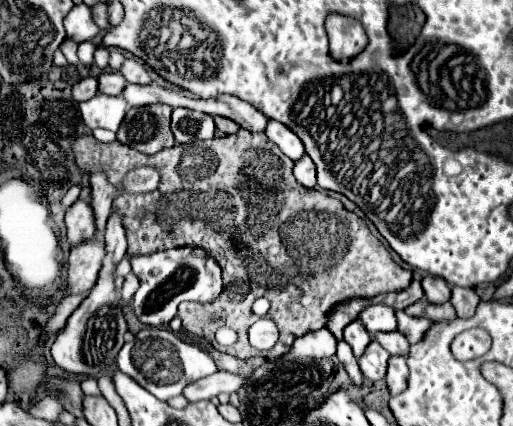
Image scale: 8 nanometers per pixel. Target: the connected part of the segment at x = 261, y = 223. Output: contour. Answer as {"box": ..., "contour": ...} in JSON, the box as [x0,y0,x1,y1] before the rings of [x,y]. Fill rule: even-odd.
{"box":[72,130,412,360],"contour":[[[238,130],[230,136],[214,136],[204,142],[188,142],[166,148],[154,156],[142,154],[126,144],[110,142],[102,144],[94,136],[80,136],[72,144],[76,164],[86,172],[96,172],[100,166],[108,172],[108,180],[114,186],[122,186],[128,170],[140,166],[152,166],[160,170],[160,186],[148,194],[128,194],[120,190],[114,206],[124,216],[124,228],[128,238],[130,254],[152,254],[168,248],[204,248],[222,268],[224,290],[210,302],[182,302],[178,316],[182,318],[184,330],[208,338],[219,352],[228,352],[236,358],[262,356],[276,360],[290,352],[296,338],[318,330],[326,324],[328,312],[352,298],[372,298],[384,292],[398,292],[410,284],[412,272],[398,266],[384,244],[368,230],[368,224],[354,212],[346,210],[344,204],[318,190],[308,190],[292,176],[294,162],[280,152],[280,148],[268,140],[264,132]],[[258,296],[266,296],[272,304],[268,318],[278,324],[280,340],[268,352],[260,352],[250,346],[248,329],[254,320],[248,320],[248,310]],[[220,330],[220,343],[215,336]]]}

